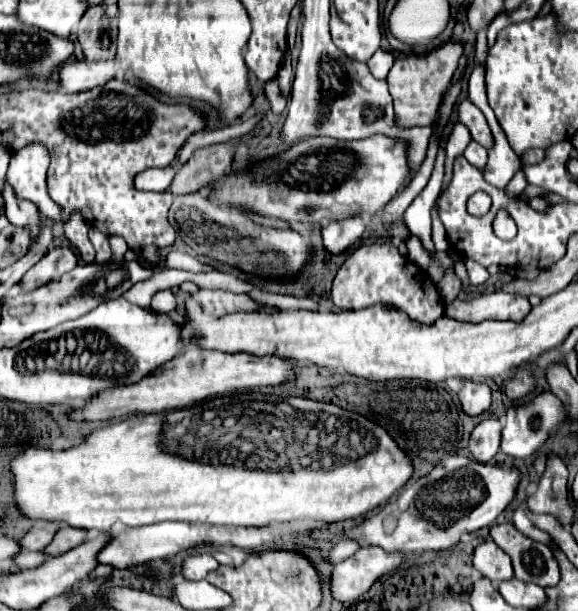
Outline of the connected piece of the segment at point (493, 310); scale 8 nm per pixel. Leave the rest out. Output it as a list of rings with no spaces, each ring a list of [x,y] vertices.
[[[492,292],[478,296],[470,302],[454,300],[446,306],[446,314],[456,320],[482,322],[482,320],[524,320],[530,312],[530,302],[526,296],[516,296],[508,292]]]

